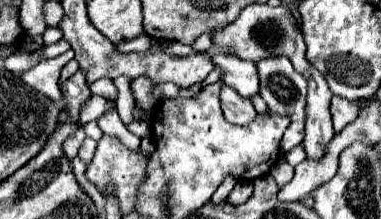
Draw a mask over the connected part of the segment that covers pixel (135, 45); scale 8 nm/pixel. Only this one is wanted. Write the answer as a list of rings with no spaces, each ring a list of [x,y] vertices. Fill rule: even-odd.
[[[141,34],[139,38],[133,38],[131,42],[119,42],[117,48],[123,53],[137,52],[137,54],[145,54],[151,48],[151,38],[147,38],[147,34]]]

